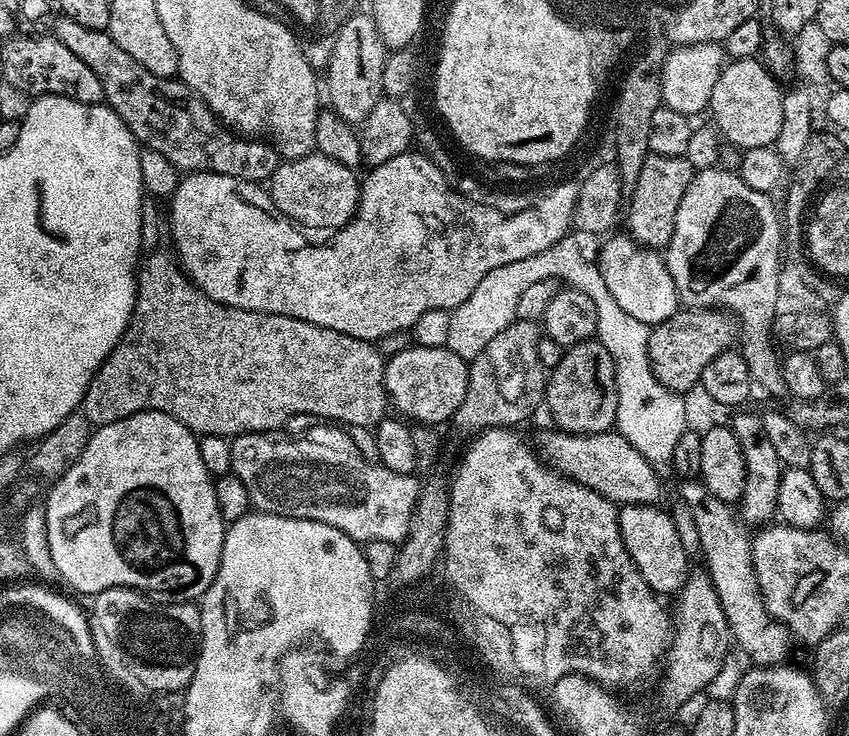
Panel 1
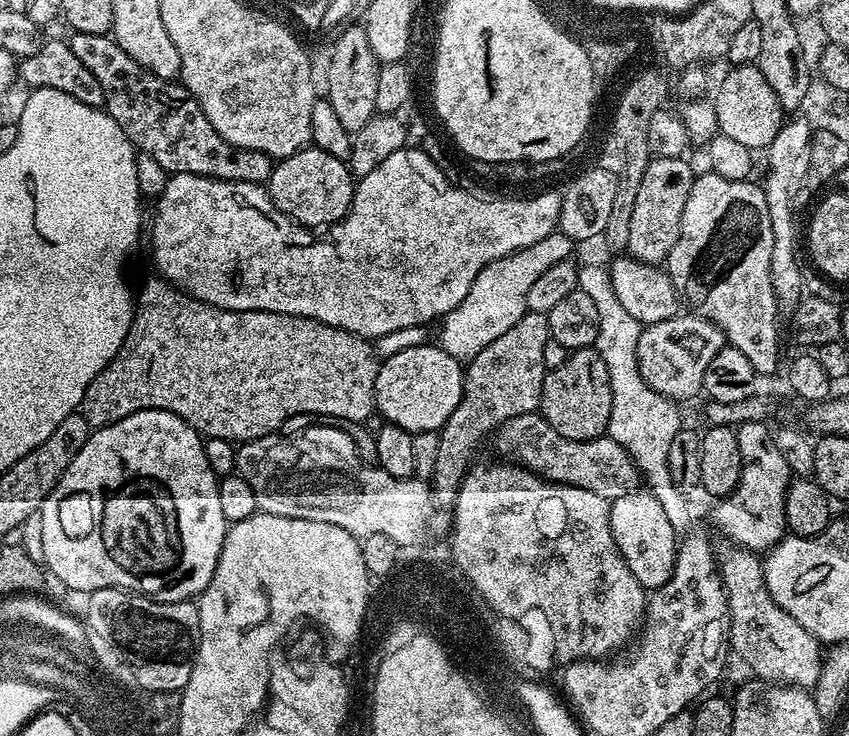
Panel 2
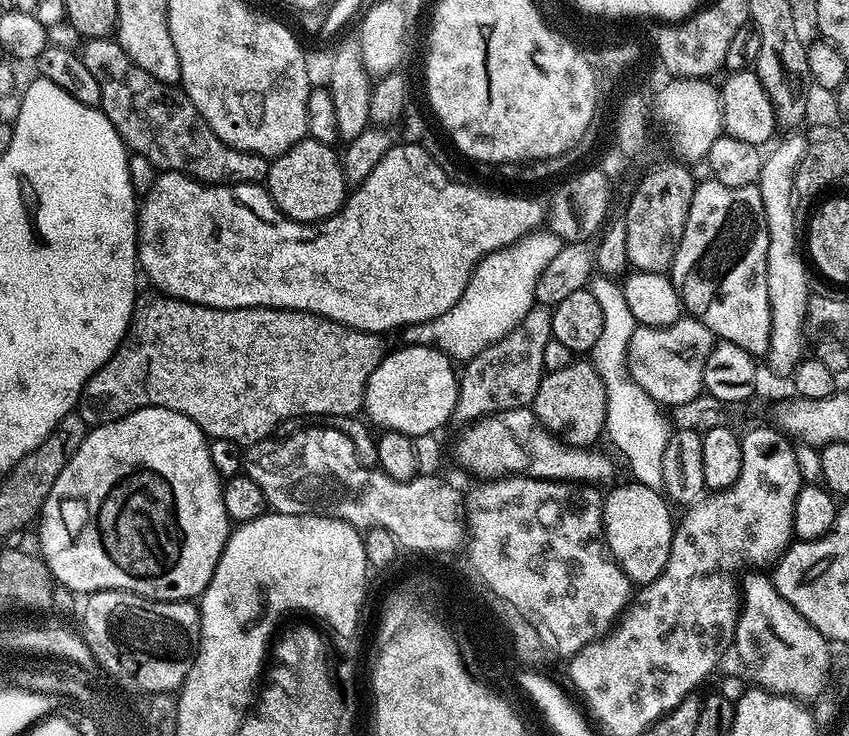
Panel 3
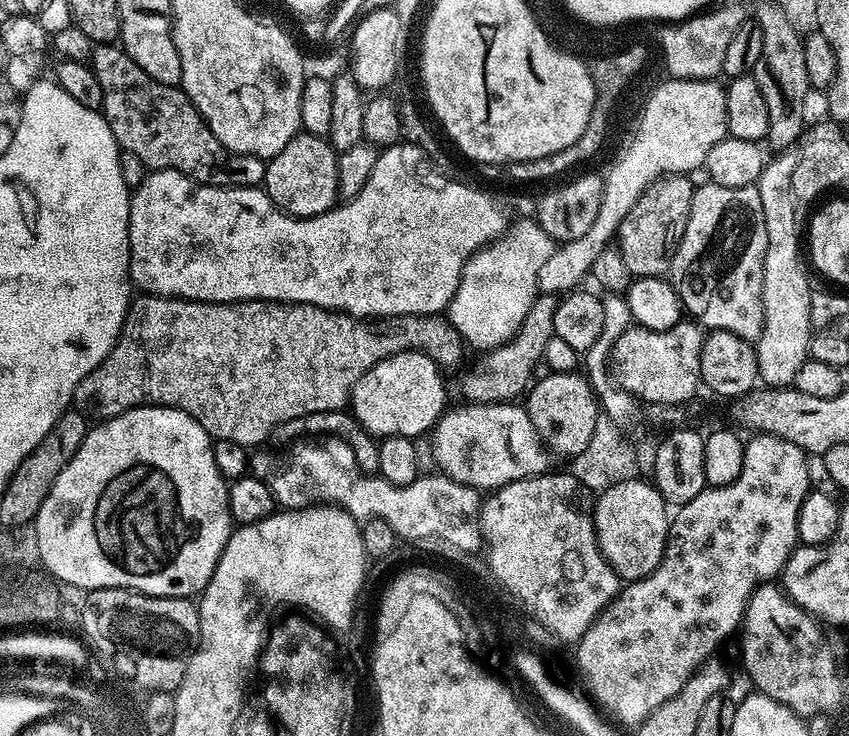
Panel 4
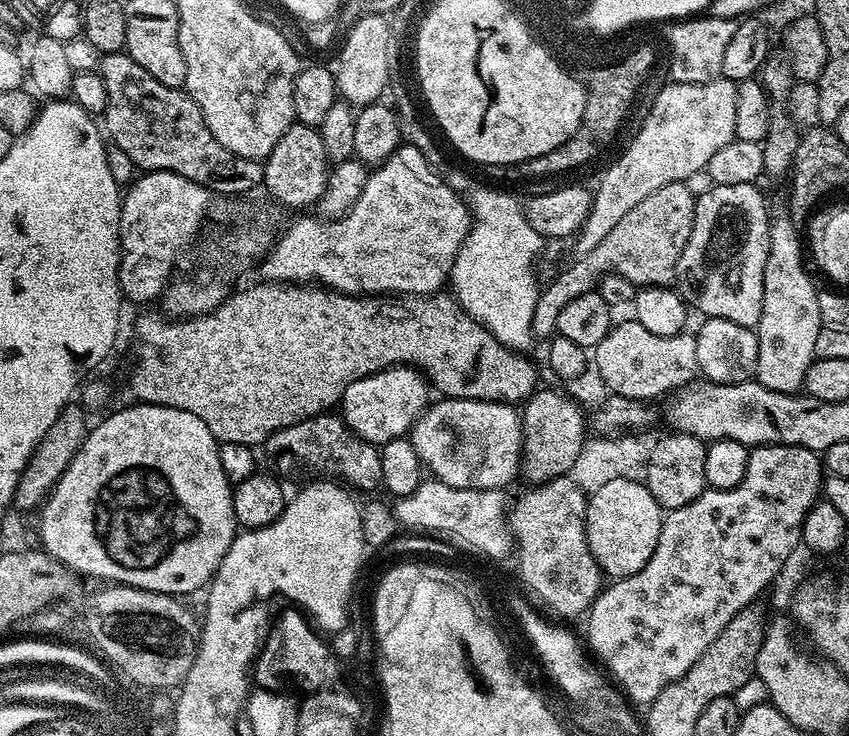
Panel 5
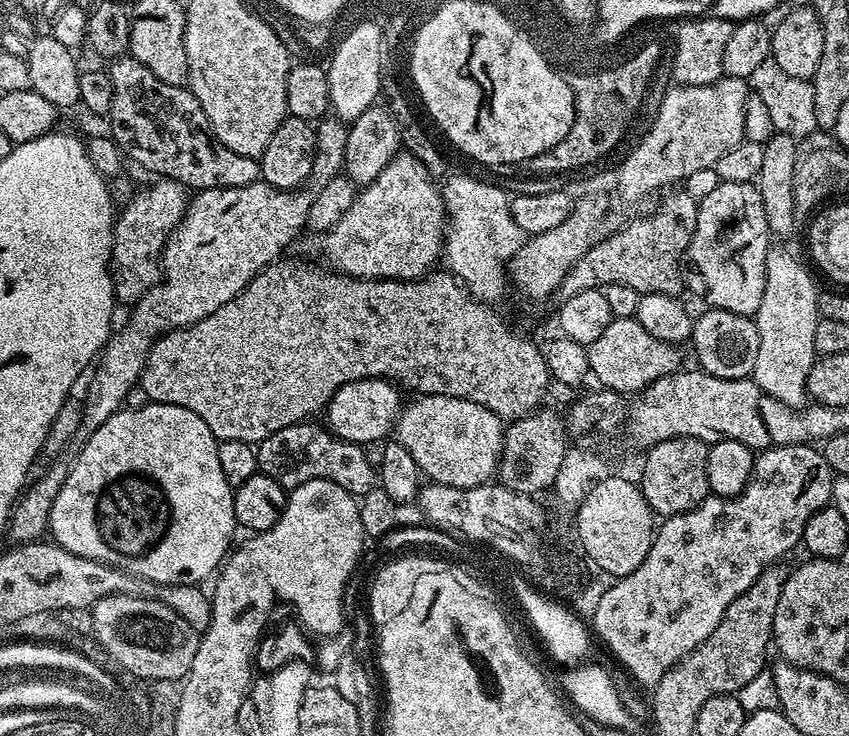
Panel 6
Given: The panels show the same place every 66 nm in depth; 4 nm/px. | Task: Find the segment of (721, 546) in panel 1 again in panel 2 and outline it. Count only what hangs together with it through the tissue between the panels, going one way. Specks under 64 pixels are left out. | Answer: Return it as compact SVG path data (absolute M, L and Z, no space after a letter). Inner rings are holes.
M727 547L719 553L718 567L720 580L728 592L731 651L744 659L757 681L805 690L815 688L824 661L820 641L774 602L764 581L761 559L748 549Z

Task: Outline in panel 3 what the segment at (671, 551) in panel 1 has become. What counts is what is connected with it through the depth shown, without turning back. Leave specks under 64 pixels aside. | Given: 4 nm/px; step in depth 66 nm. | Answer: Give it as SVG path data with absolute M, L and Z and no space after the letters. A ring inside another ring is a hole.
M635 482L627 483L603 497L604 543L629 581L643 586L654 582L662 574L670 558L674 515L668 509L669 501L657 489Z

